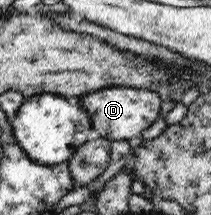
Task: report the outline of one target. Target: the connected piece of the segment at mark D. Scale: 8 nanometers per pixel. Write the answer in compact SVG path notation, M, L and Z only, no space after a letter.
M134 87L101 88L75 100L86 111L94 136L100 136L111 142L128 141L140 135L142 130L146 130L156 120L162 104L162 99L156 91Z

